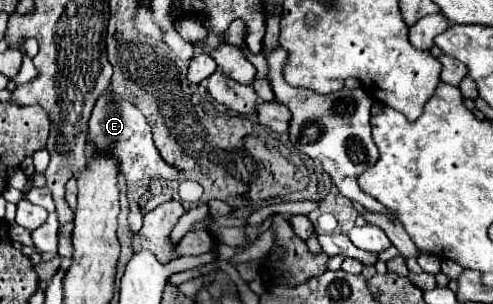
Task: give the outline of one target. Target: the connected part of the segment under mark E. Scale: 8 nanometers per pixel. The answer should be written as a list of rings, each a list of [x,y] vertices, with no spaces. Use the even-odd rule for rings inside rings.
[[[109,88],[99,96],[99,100],[93,108],[93,114],[89,120],[89,142],[97,150],[119,158],[121,172],[127,178],[127,197],[130,205],[127,220],[130,231],[132,234],[136,234],[143,225],[143,215],[138,205],[139,198],[149,188],[149,182],[157,176],[177,180],[179,172],[171,170],[171,166],[167,166],[163,162],[163,158],[159,158],[159,152],[155,150],[155,144],[151,138],[151,128],[147,126],[143,114],[139,114],[139,110],[135,110],[135,106],[131,106],[129,102],[123,102],[123,98],[115,98]]]

